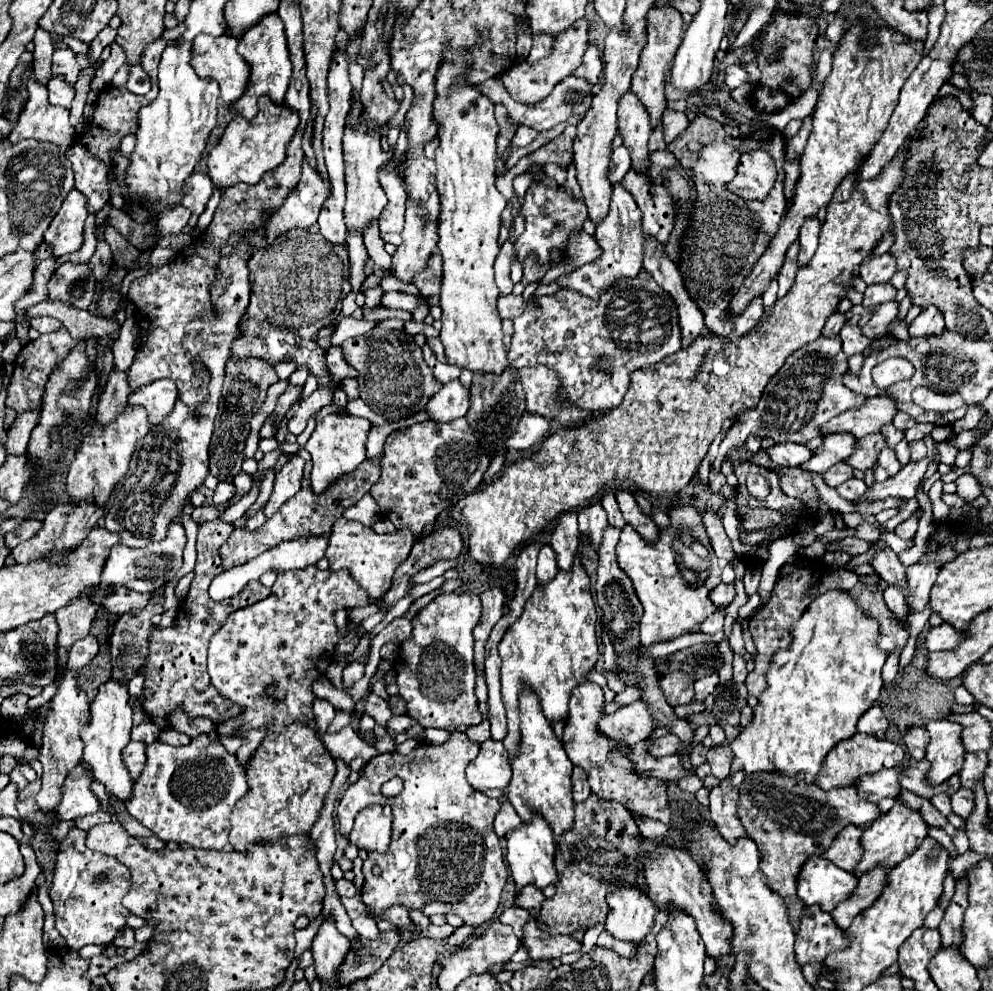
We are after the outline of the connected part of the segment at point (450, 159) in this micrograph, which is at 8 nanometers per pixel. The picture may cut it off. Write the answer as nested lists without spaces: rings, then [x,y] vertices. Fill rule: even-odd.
[[[446,52],[444,56],[444,62],[436,74],[436,102],[434,102],[434,116],[436,120],[440,122],[440,128],[438,128],[438,140],[440,140],[440,146],[436,150],[436,188],[438,188],[438,196],[440,196],[440,216],[438,216],[438,248],[440,248],[440,256],[442,256],[442,288],[440,288],[440,308],[442,308],[442,330],[440,330],[440,340],[444,344],[444,350],[446,350],[446,358],[448,358],[448,364],[454,364],[454,366],[460,366],[460,368],[468,368],[472,370],[474,374],[500,374],[506,366],[508,366],[508,358],[506,358],[506,348],[502,344],[502,326],[500,326],[500,316],[498,316],[498,310],[496,310],[496,300],[500,296],[500,290],[494,282],[494,260],[500,252],[500,246],[498,246],[498,230],[500,230],[500,214],[506,206],[506,200],[504,196],[496,190],[494,182],[496,182],[496,166],[494,166],[494,160],[496,160],[496,134],[498,134],[498,124],[494,120],[494,104],[482,96],[476,86],[452,86],[460,76],[464,76],[468,70],[468,56],[462,54],[462,52]]]

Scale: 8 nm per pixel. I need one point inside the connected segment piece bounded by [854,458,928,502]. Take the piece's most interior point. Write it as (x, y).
(904, 484)

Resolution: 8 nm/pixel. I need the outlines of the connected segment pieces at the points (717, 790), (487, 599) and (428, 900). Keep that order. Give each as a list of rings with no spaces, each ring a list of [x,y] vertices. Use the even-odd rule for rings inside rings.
[[[728,774],[724,780],[720,780],[718,786],[710,790],[710,820],[716,824],[720,834],[734,844],[736,838],[744,836],[746,830],[742,828],[738,814],[736,814],[736,804],[738,804],[738,784],[742,782],[744,774]]]
[[[490,588],[480,594],[480,600],[482,600],[482,616],[478,620],[478,626],[474,628],[474,662],[478,674],[484,676],[484,644],[490,636],[492,626],[502,618],[504,594],[500,588]]]
[[[452,732],[446,744],[420,744],[410,756],[398,752],[378,754],[360,770],[358,782],[344,792],[336,812],[340,832],[346,838],[354,816],[362,808],[390,802],[394,814],[390,848],[384,854],[368,852],[362,866],[362,900],[370,910],[382,912],[394,904],[402,904],[410,910],[420,908],[430,916],[430,908],[454,908],[454,914],[462,914],[462,920],[470,926],[482,926],[494,916],[508,870],[492,826],[500,802],[468,786],[464,774],[468,762],[478,756],[478,748],[466,734]],[[394,776],[404,780],[404,790],[396,798],[384,798],[380,786]],[[374,866],[382,870],[380,878],[374,876]]]

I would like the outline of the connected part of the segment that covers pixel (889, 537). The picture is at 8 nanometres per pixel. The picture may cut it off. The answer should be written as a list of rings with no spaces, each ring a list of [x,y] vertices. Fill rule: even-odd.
[[[880,524],[878,525],[880,529],[879,539],[884,540],[886,544],[897,554],[911,548],[914,545],[914,538],[901,539],[894,532],[886,532]]]

